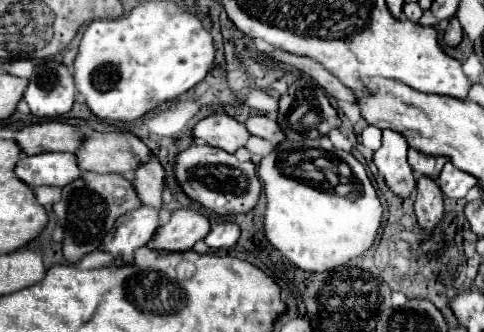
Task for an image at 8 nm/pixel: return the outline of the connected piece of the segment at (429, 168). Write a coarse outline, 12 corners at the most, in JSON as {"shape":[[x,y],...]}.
{"shape":[[409,150],[409,164],[419,176],[437,180],[449,160]]}

